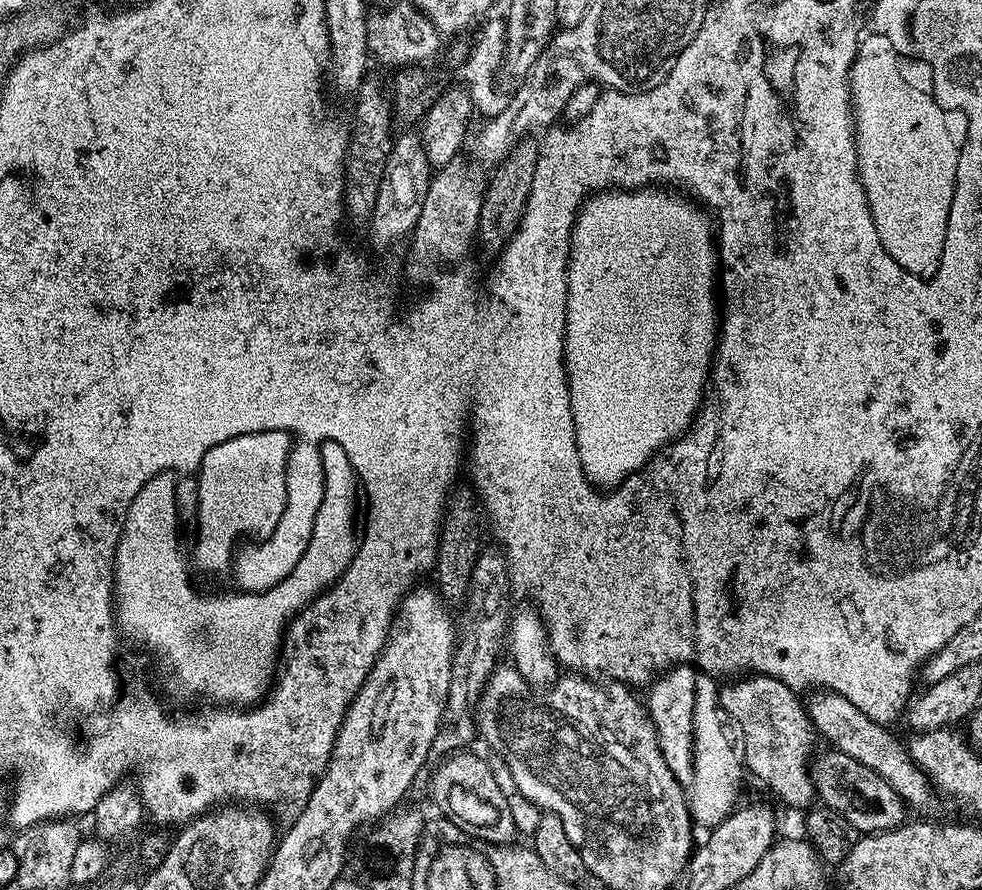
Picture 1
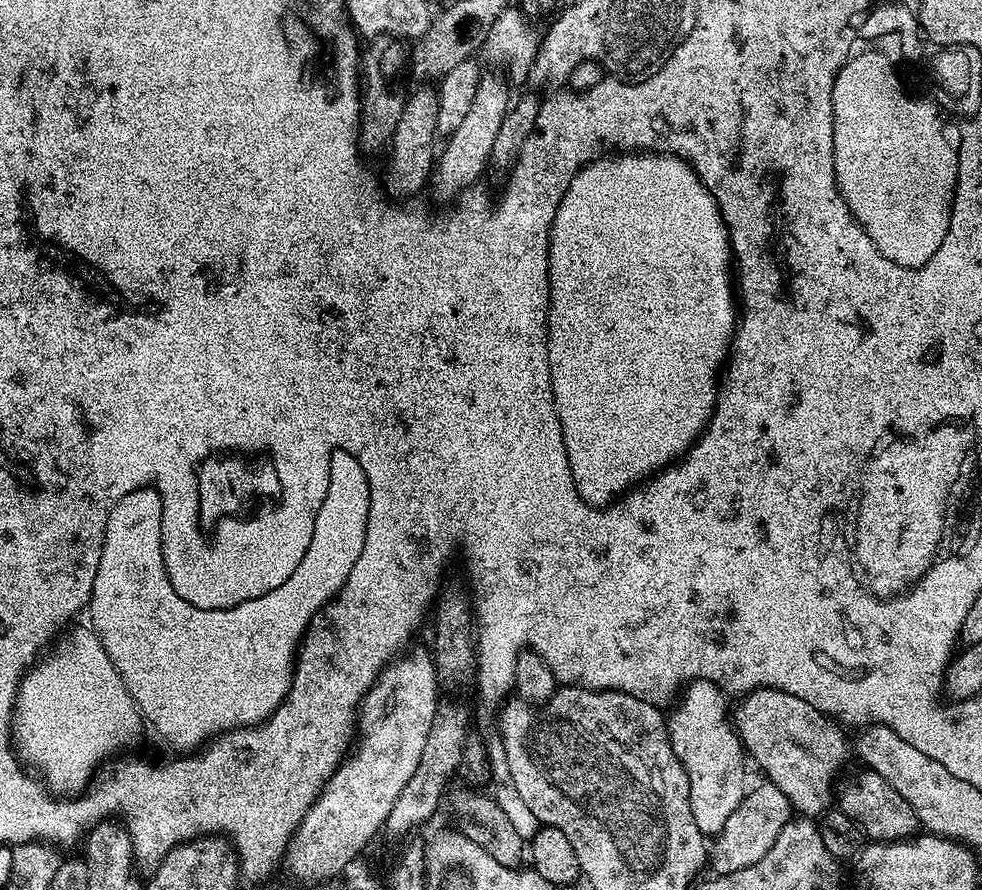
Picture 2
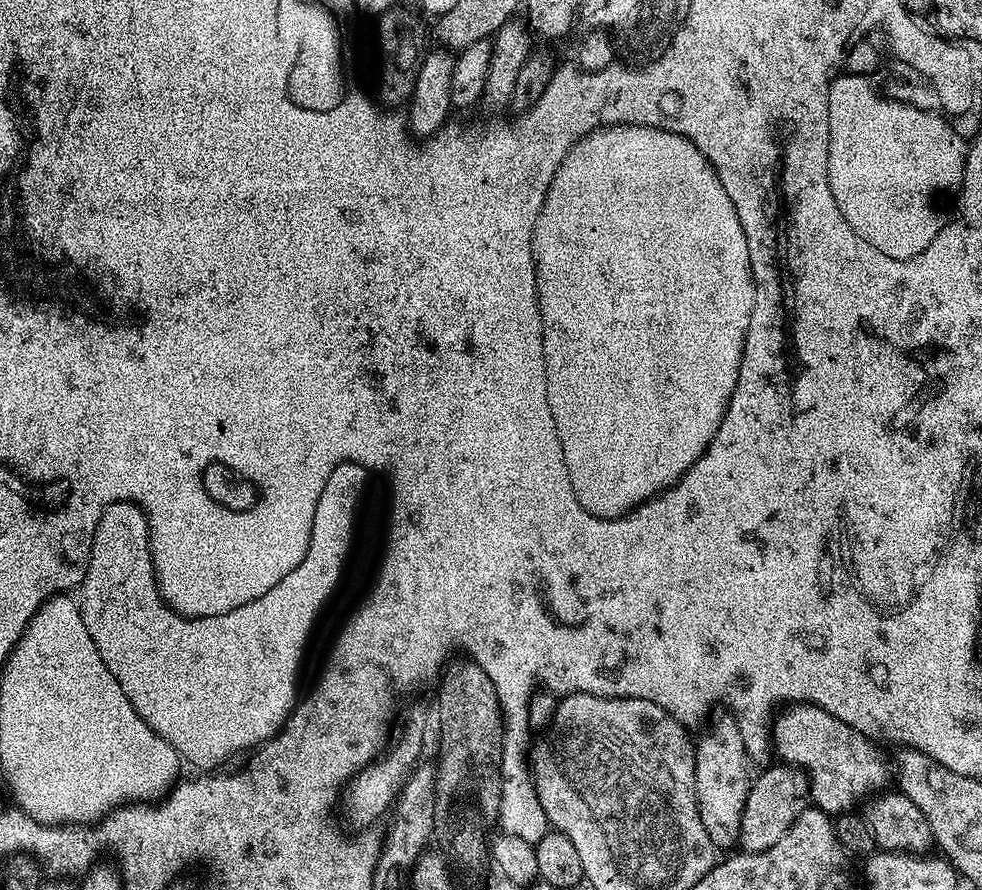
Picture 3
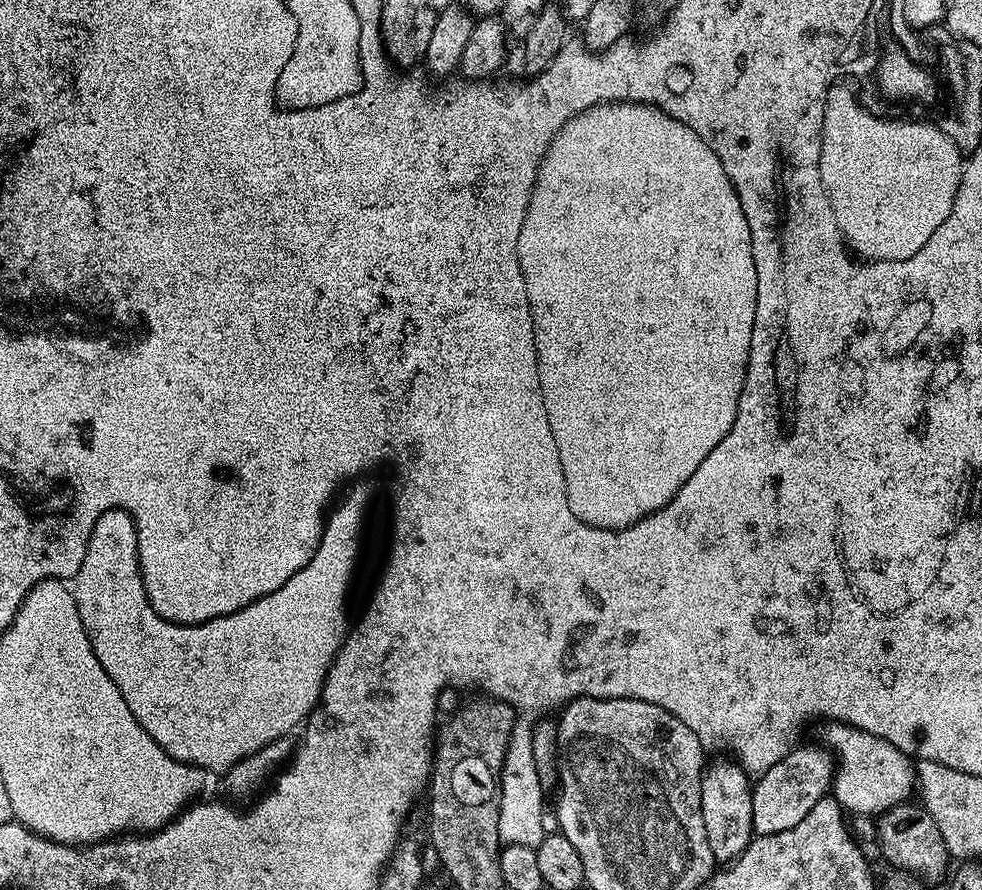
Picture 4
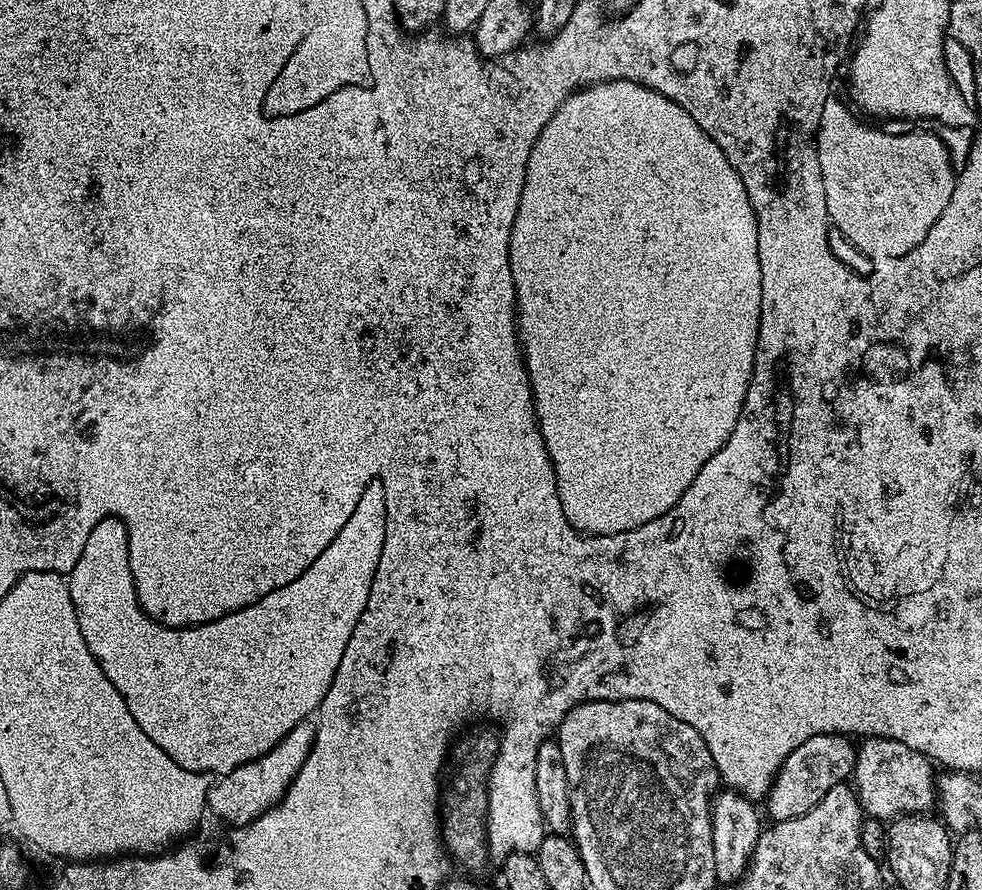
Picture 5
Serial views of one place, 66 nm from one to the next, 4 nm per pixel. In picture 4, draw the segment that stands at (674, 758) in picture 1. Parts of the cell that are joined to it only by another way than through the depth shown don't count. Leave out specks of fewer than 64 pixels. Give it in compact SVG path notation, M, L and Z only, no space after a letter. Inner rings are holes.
M727 758L728 760L716 760L707 765L704 770L704 777L702 778L702 822L706 822L706 842L710 842L710 850L714 854L717 862L731 862L737 860L745 850L748 849L749 844L754 839L752 831L752 784L750 783L749 773L745 772L735 759Z

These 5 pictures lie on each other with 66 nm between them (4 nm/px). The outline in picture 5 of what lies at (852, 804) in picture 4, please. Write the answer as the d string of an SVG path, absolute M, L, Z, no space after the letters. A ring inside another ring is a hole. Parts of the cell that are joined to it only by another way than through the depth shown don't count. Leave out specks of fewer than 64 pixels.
M867 737L856 749L856 765L852 770L851 779L854 781L856 797L860 800L861 809L868 818L891 822L897 816L905 814L931 813L938 804L938 772L932 761L918 750L910 750L910 746L894 738Z

